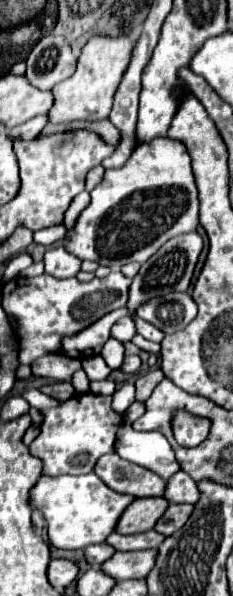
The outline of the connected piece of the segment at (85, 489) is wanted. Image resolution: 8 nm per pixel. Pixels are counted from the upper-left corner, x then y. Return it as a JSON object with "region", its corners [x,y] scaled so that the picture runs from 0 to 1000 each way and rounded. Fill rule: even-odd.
{"region":[[[408,794],[253,797],[245,804],[176,797],[124,834],[124,844],[185,861],[210,911],[245,921],[356,921],[399,911],[442,911],[562,841],[562,831],[476,824]]]}

